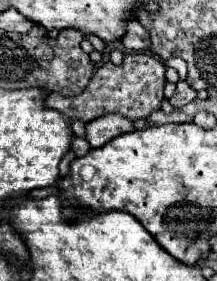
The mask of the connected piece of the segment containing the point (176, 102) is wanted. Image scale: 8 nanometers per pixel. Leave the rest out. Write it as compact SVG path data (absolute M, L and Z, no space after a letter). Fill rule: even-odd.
M180 80L180 82L176 84L176 92L174 92L174 96L170 98L170 104L172 104L174 108L180 108L180 106L192 102L194 98L196 98L196 90L192 90L192 88L188 86L186 80Z

